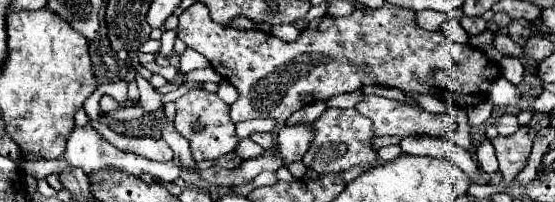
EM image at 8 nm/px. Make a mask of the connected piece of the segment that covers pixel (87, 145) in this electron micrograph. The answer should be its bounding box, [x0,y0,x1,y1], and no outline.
[66,124,180,182]

